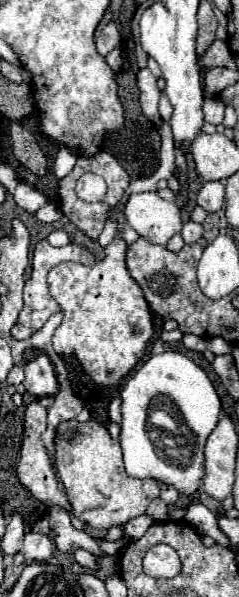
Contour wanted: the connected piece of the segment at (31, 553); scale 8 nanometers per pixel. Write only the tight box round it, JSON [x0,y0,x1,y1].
[21,532,53,564]

